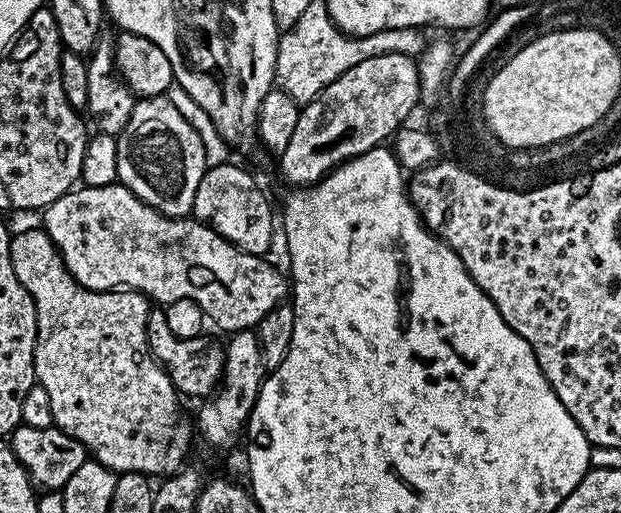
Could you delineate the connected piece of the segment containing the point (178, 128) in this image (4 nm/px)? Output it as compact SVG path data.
M165 95L139 99L132 110L132 118L128 118L128 126L116 137L116 144L117 179L132 190L136 198L165 216L186 218L193 213L196 186L200 186L200 178L204 178L208 167L204 146L196 130L188 126L184 114L180 114Z

